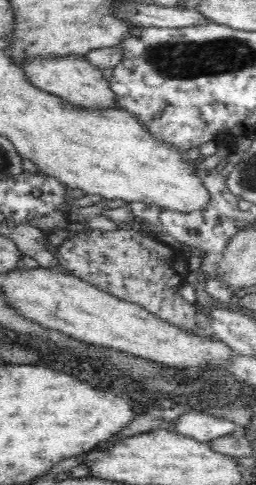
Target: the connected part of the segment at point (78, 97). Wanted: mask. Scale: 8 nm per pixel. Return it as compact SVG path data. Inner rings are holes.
M67 56L59 59L38 59L30 61L26 57L27 63L22 66L29 76L29 79L38 88L51 92L62 100L86 109L103 113L118 107L117 96L110 86L109 80L104 78L102 71L92 67L84 57Z

